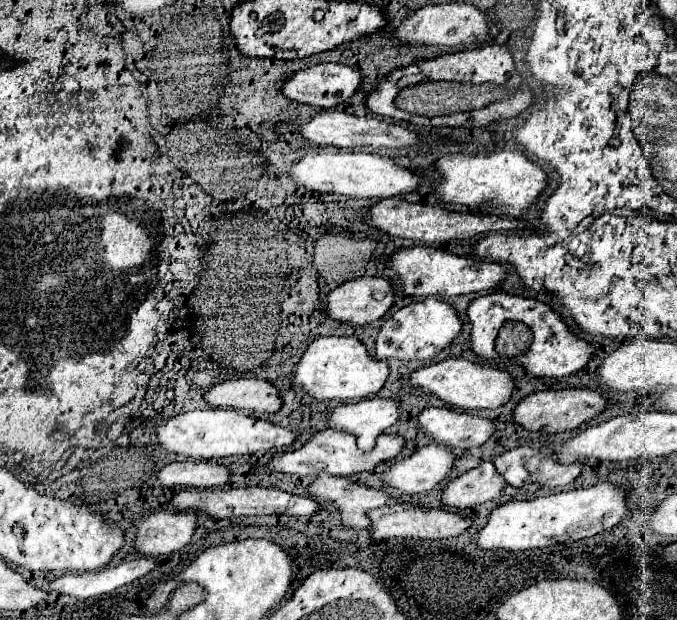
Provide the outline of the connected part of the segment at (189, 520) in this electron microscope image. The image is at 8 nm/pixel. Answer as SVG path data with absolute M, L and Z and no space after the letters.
M166 510L132 518L130 524L136 528L134 550L138 554L142 554L142 556L168 556L168 554L184 548L190 542L192 534L194 534L194 530L198 526L196 524L196 514L192 514L192 512L172 514L172 512L166 512Z

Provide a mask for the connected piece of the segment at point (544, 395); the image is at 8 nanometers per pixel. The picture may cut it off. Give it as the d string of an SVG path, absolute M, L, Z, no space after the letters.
M576 388L576 390L546 390L546 392L534 392L528 394L518 402L518 406L512 410L512 418L516 424L530 432L564 432L578 428L582 422L592 420L598 416L606 406L606 400L600 392L588 390L588 388Z

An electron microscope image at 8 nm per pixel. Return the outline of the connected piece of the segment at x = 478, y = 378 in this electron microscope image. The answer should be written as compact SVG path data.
M446 358L436 364L428 364L424 368L418 368L410 374L410 384L414 388L422 388L428 394L438 396L450 406L456 406L458 410L480 410L480 408L498 408L508 402L514 382L512 376L504 370L496 370L492 366L476 364L466 358Z

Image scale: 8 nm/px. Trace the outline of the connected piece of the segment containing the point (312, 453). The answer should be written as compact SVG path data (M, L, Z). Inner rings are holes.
M322 430L312 434L298 450L290 450L284 452L282 456L274 456L266 468L268 470L276 470L282 474L296 474L296 476L306 476L306 474L336 474L336 476L350 476L356 472L364 472L364 470L372 470L376 464L384 462L384 460L392 460L394 456L398 456L398 452L404 446L404 438L400 436L392 436L392 434L380 434L376 440L376 446L370 452L364 452L358 448L356 438L352 434L344 434L344 432L336 432L336 430Z

